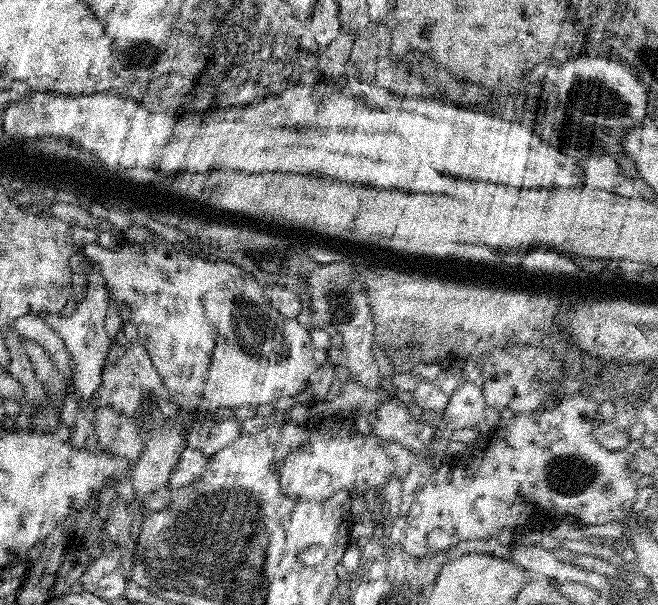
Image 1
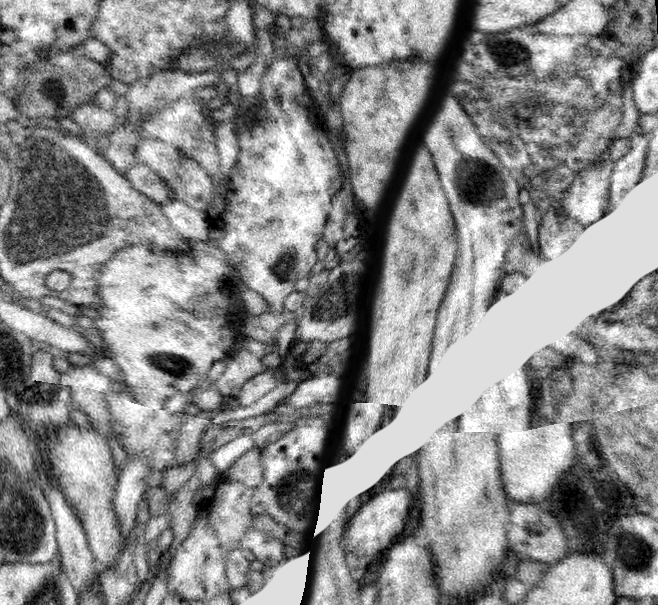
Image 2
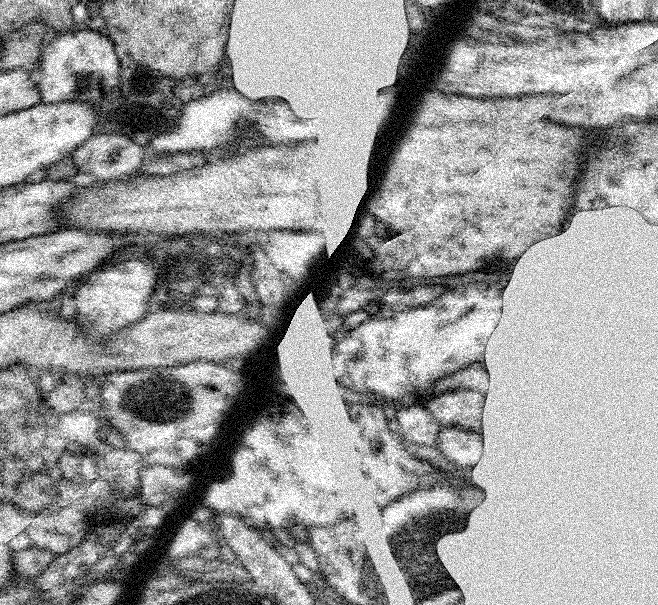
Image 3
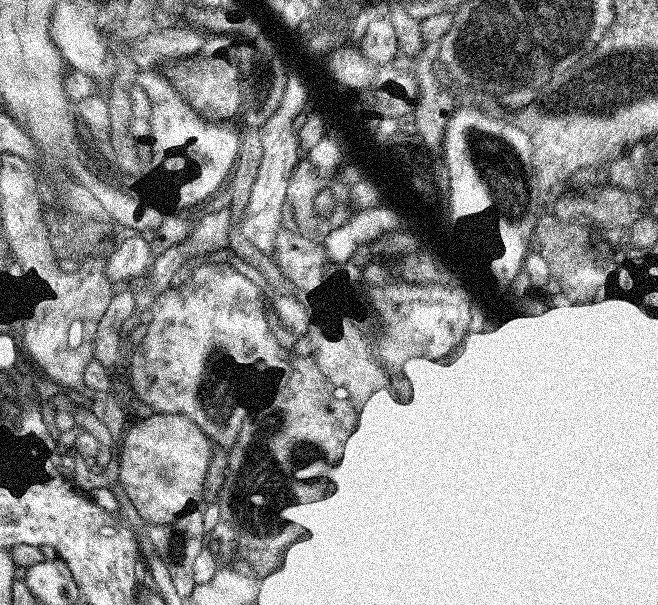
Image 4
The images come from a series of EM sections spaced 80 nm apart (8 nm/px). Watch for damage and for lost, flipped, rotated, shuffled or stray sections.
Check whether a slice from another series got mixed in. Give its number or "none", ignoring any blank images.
4

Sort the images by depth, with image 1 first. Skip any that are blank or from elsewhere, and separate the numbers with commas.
1, 2, 3

